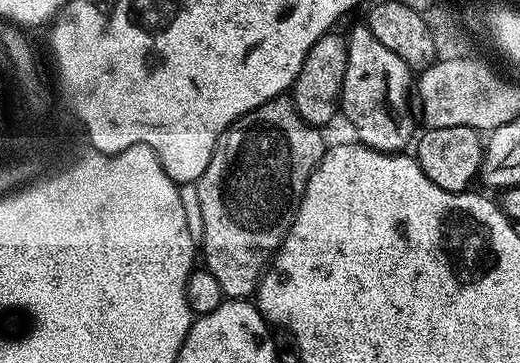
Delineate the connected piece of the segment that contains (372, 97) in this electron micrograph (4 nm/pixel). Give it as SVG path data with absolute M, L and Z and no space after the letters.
M359 22L350 34L347 33L346 39L348 68L339 102L341 113L356 125L361 144L386 153L399 153L406 148L412 134L412 120L406 104L407 89L412 86L411 67L376 40L364 22Z

